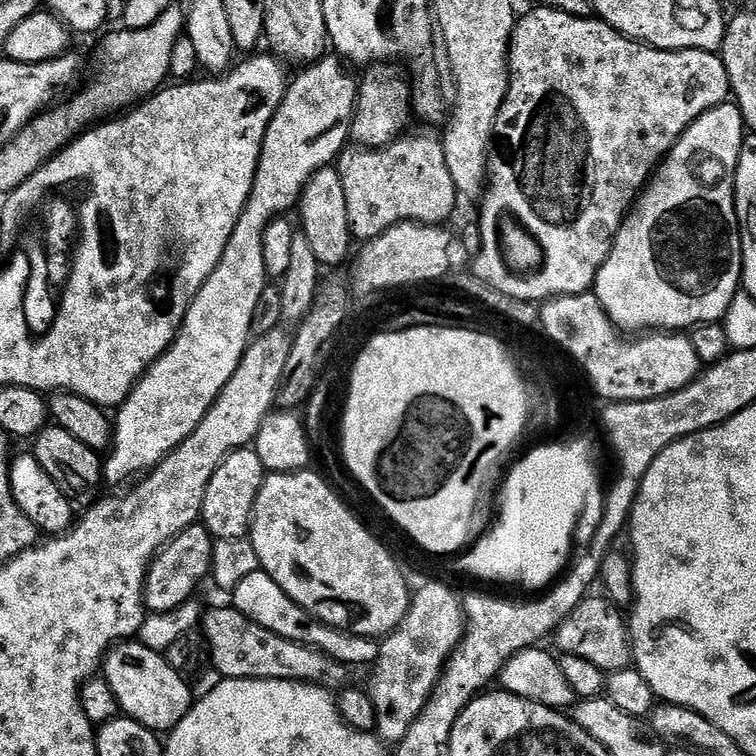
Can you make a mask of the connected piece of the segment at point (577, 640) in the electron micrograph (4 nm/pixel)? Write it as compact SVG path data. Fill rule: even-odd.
M585 597L584 601L571 612L570 618L557 628L554 641L558 644L559 653L574 654L594 663L605 674L617 672L631 665L630 630L627 621L621 617L621 609L617 608L605 597Z

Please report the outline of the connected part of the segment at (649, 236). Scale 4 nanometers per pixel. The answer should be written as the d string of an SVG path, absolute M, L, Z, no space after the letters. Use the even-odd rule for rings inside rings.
M725 102L706 110L706 114L699 116L680 135L680 141L668 151L668 155L660 161L660 167L652 173L644 191L640 193L636 203L633 204L632 211L624 217L624 225L612 239L610 254L596 275L594 295L600 300L600 305L606 310L606 314L612 319L612 323L616 325L617 329L628 334L644 334L649 330L691 330L698 324L715 324L723 321L724 316L728 313L728 307L732 305L732 299L741 291L744 274L740 219L736 217L736 167L740 161L740 151L745 139L746 129L740 107L735 102Z

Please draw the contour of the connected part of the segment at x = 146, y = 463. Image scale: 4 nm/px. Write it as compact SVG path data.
M328 54L324 59L307 65L301 71L304 73L297 80L295 77L289 83L288 92L282 98L281 105L278 106L269 129L266 130L249 201L246 202L242 216L233 234L230 235L217 269L206 278L202 290L198 290L198 294L193 298L172 347L148 367L143 378L137 382L136 388L115 413L112 447L103 461L104 479L109 485L111 483L127 485L141 474L151 472L162 462L162 458L166 458L166 454L173 452L183 440L194 434L202 418L206 418L210 406L220 396L226 382L230 382L234 370L238 370L240 360L244 357L254 332L253 320L256 307L265 285L270 280L266 262L262 262L262 238L266 234L266 226L270 226L272 220L288 214L291 208L293 211L299 205L300 196L304 193L304 188L310 182L312 175L318 170L329 167L349 143L358 80L344 67L346 67L345 61L339 55Z

